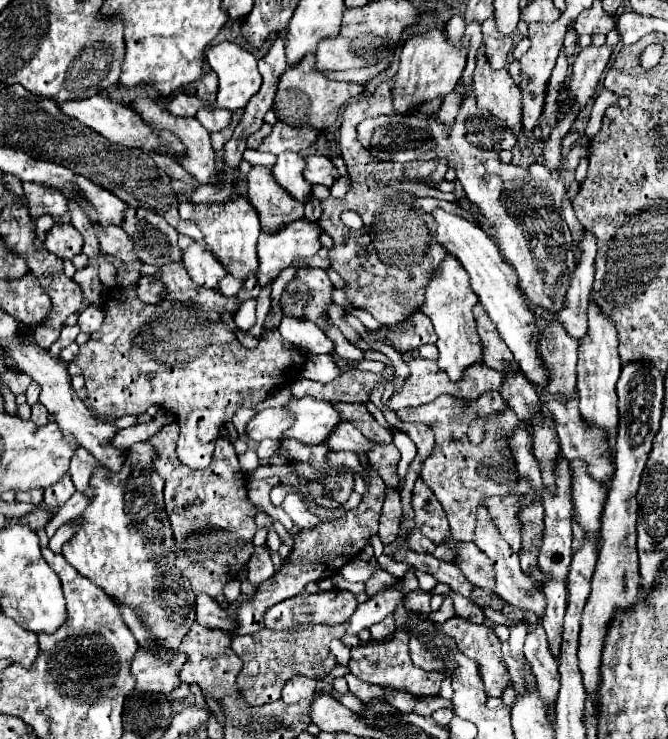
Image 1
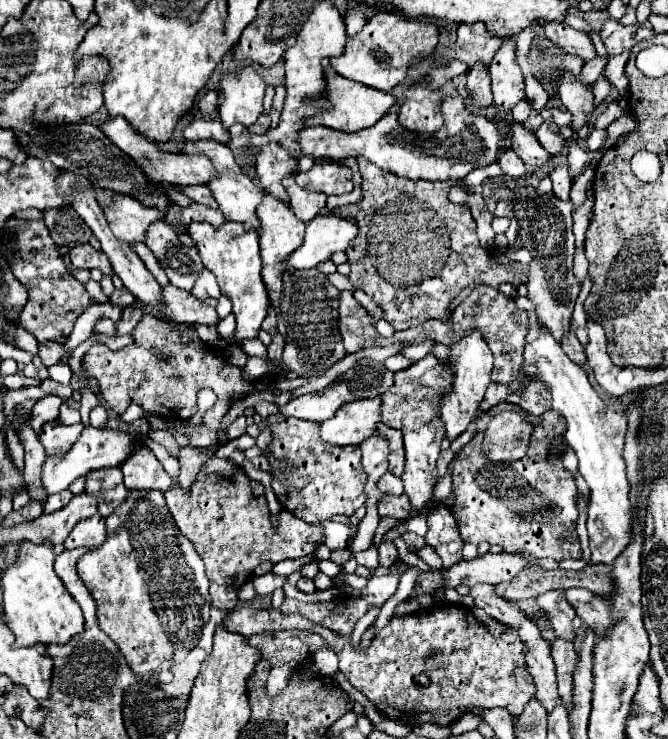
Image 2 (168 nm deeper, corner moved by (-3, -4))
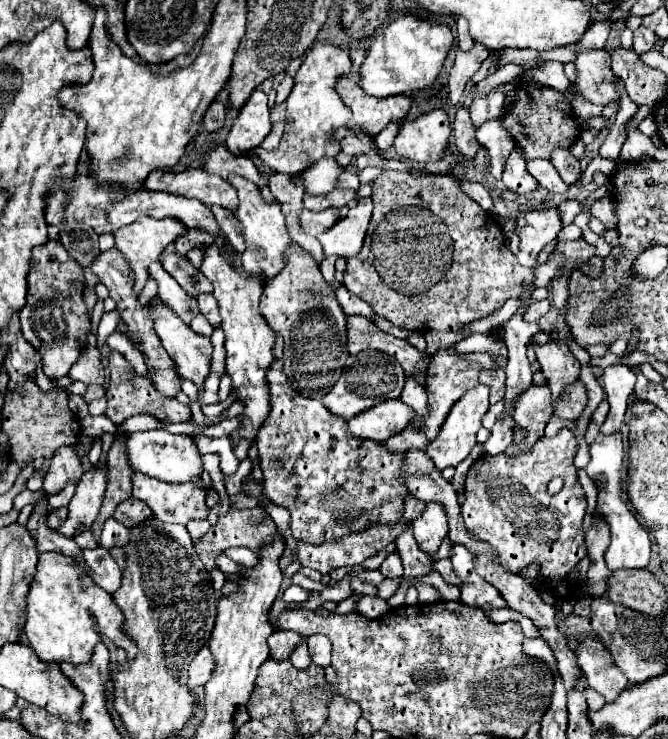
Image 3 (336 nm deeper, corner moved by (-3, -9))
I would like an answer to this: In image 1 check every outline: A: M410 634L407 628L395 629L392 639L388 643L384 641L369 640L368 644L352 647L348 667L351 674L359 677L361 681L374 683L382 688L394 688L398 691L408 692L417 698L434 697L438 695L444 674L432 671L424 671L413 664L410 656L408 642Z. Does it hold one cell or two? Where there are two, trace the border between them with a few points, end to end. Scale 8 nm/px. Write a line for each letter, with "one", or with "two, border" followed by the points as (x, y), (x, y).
A: one

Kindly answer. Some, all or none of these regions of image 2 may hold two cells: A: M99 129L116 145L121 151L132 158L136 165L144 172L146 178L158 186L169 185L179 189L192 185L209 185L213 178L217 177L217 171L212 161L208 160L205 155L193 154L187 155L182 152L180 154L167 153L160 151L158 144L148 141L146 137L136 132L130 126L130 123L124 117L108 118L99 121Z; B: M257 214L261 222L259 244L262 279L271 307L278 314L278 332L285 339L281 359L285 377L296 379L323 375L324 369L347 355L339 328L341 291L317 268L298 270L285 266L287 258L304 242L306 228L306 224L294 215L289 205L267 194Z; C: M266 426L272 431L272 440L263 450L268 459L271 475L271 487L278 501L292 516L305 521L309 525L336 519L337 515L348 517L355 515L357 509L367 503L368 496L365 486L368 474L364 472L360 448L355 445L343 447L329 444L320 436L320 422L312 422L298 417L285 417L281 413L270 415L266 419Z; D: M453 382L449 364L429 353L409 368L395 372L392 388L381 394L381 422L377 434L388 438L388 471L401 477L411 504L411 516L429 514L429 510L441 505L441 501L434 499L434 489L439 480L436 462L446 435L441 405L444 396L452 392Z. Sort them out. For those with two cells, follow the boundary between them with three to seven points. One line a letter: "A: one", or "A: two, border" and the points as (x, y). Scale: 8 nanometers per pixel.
A: one
B: one
C: one
D: two, border (381, 422), (391, 428), (398, 429), (402, 433), (404, 467), (401, 476)

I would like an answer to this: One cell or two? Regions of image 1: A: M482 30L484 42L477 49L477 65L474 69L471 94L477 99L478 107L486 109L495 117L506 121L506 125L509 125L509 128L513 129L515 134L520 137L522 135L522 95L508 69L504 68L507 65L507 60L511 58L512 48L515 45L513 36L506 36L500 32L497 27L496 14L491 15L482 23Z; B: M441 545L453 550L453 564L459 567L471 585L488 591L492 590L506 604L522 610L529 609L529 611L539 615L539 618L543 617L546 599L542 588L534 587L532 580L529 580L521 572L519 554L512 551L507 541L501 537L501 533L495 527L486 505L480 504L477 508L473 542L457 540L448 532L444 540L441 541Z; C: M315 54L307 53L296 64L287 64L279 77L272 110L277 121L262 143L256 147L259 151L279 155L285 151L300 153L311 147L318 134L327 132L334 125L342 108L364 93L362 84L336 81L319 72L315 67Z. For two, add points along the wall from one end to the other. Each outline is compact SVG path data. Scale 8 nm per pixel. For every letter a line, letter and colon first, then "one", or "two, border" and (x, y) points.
A: two, border (484, 42), (484, 53), (489, 64), (494, 69), (503, 68)
B: two, border (474, 542), (489, 560), (493, 571), (493, 589)
C: two, border (277, 120), (292, 126), (308, 125), (322, 131)

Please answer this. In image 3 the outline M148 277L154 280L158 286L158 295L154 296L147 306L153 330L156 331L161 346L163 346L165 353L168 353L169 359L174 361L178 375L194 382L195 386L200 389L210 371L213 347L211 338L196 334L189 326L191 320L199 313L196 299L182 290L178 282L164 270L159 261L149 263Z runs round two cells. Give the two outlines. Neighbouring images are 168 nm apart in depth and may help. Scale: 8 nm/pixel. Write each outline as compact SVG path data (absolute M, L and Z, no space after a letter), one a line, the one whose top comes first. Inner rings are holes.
M159 261L149 263L148 277L156 282L159 298L163 299L164 304L172 307L180 319L190 325L191 320L199 313L195 297L186 294Z
M159 295L154 296L148 306L149 319L152 319L153 330L163 346L165 353L168 353L169 359L174 361L177 373L180 377L195 383L198 389L204 385L204 379L210 371L211 356L213 347L211 338L196 334L189 325L186 325L176 314L172 307L164 304Z

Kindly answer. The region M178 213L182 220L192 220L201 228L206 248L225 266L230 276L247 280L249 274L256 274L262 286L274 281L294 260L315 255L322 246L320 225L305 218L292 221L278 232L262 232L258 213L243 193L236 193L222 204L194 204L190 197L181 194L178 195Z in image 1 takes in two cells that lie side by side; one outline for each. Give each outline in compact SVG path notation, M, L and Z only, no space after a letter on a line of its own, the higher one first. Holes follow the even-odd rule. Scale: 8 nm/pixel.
M236 193L222 204L194 204L187 195L178 195L178 213L182 220L192 220L201 228L206 248L222 263L226 272L237 280L247 280L258 268L258 237L261 224L257 211L246 194Z
M308 219L292 221L278 232L260 232L256 276L262 286L282 273L294 260L317 254L322 229Z

